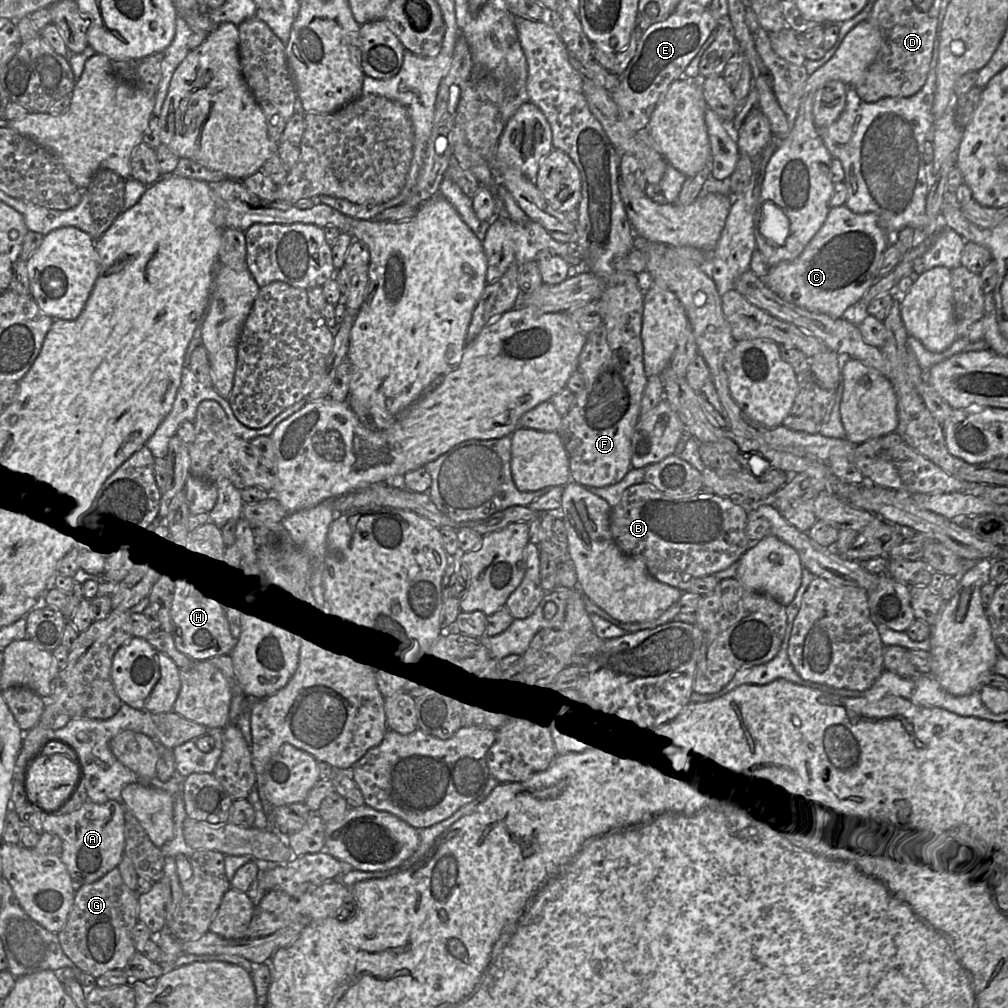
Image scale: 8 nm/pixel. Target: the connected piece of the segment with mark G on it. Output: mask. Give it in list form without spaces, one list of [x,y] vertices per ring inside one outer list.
[[[117,867],[97,881],[83,884],[75,893],[64,927],[57,933],[65,955],[96,979],[108,971],[125,969],[136,952],[132,931],[139,920],[138,897],[139,894],[124,883]]]

